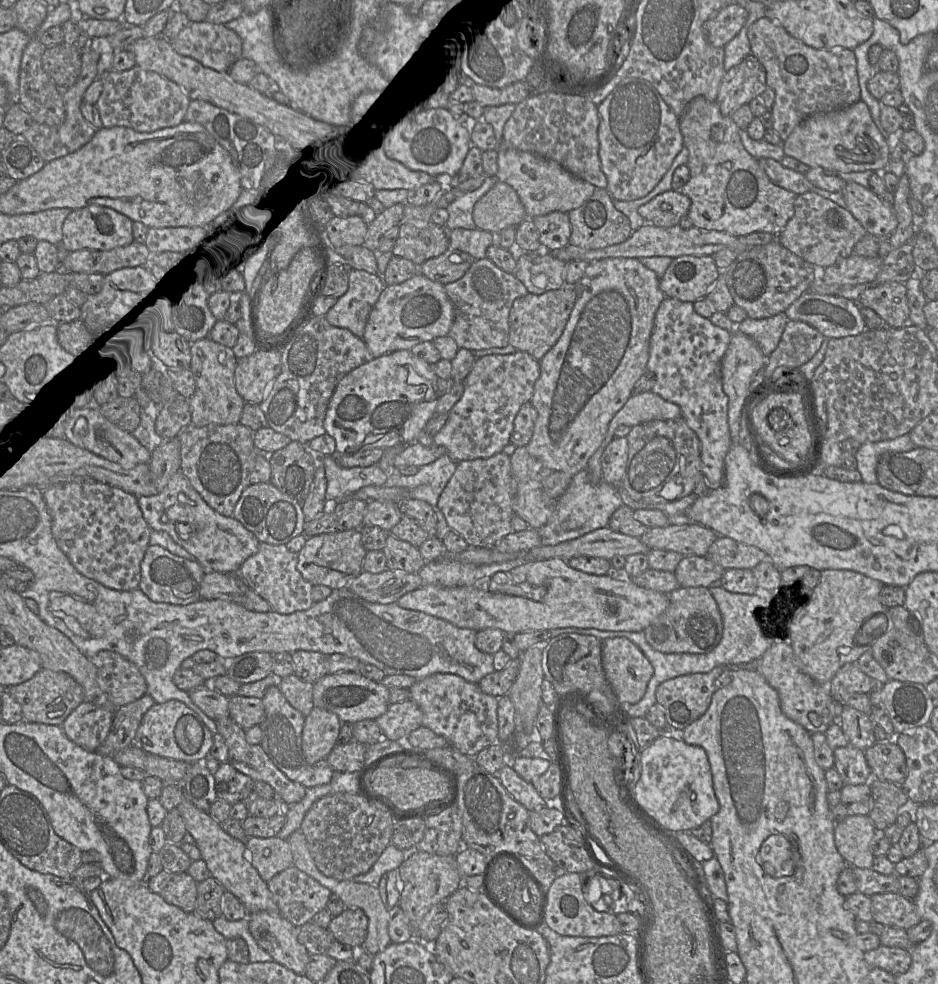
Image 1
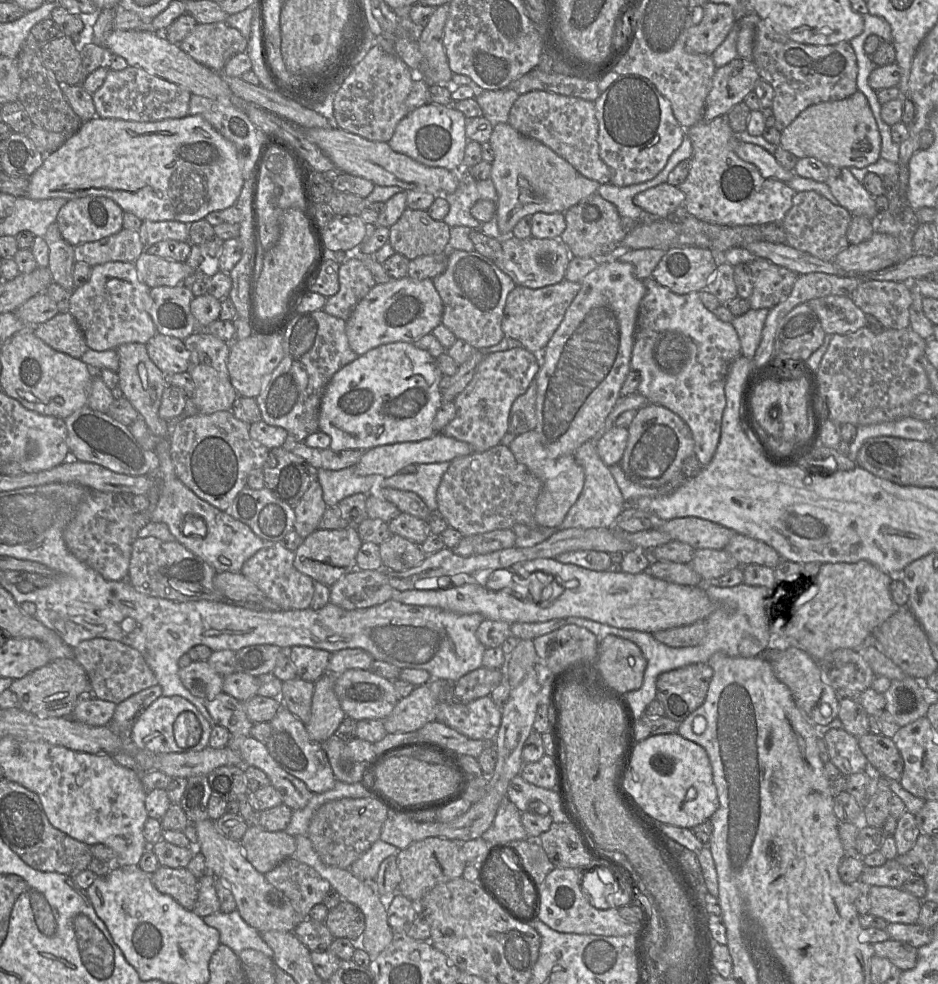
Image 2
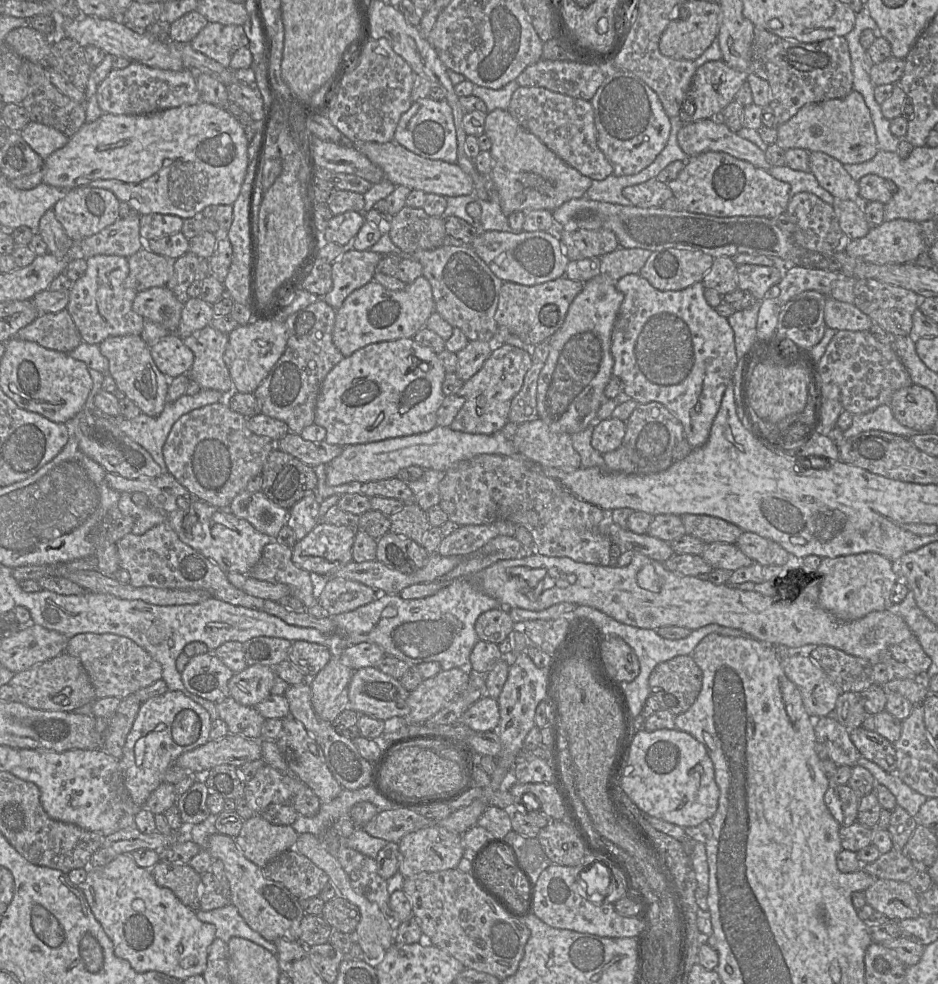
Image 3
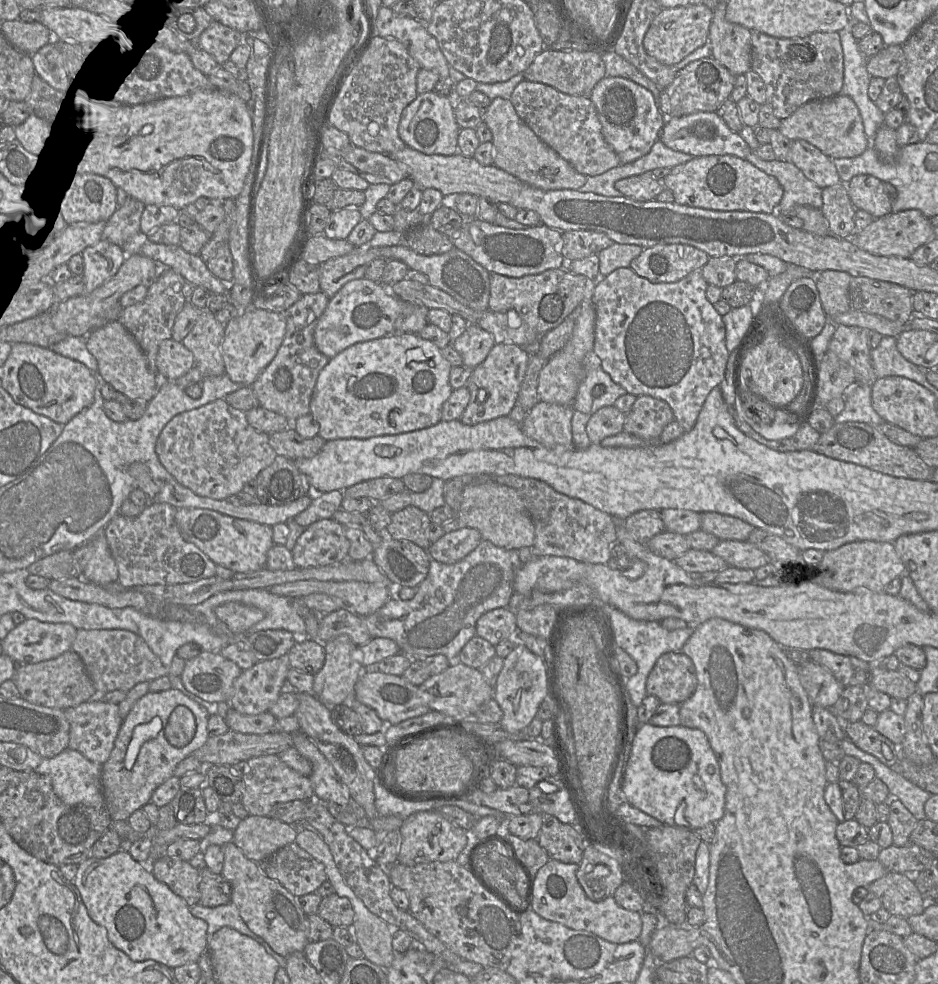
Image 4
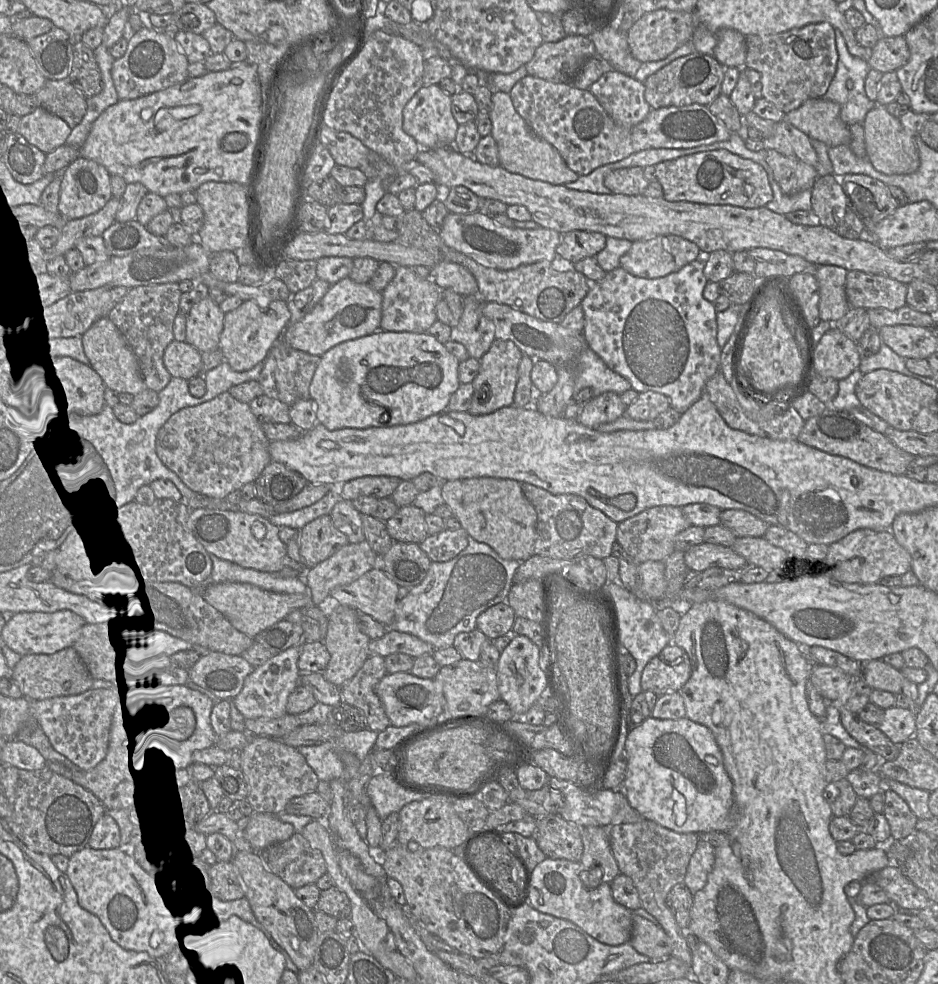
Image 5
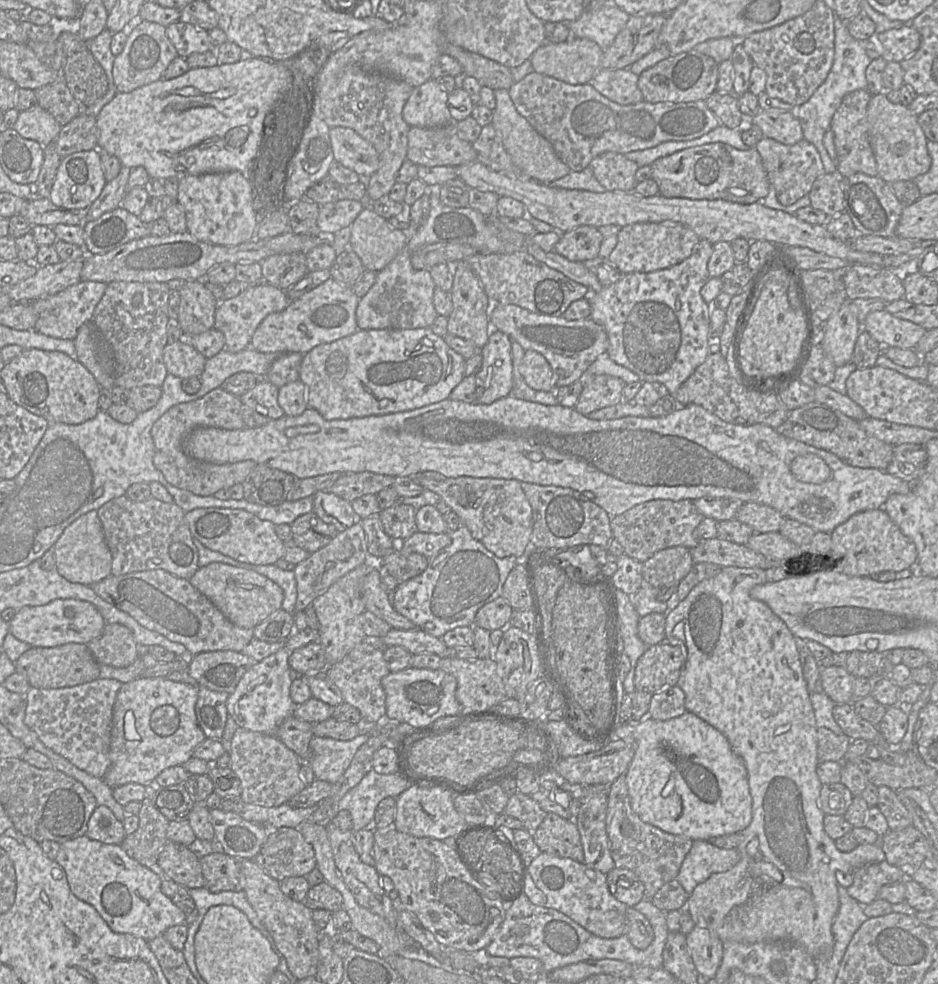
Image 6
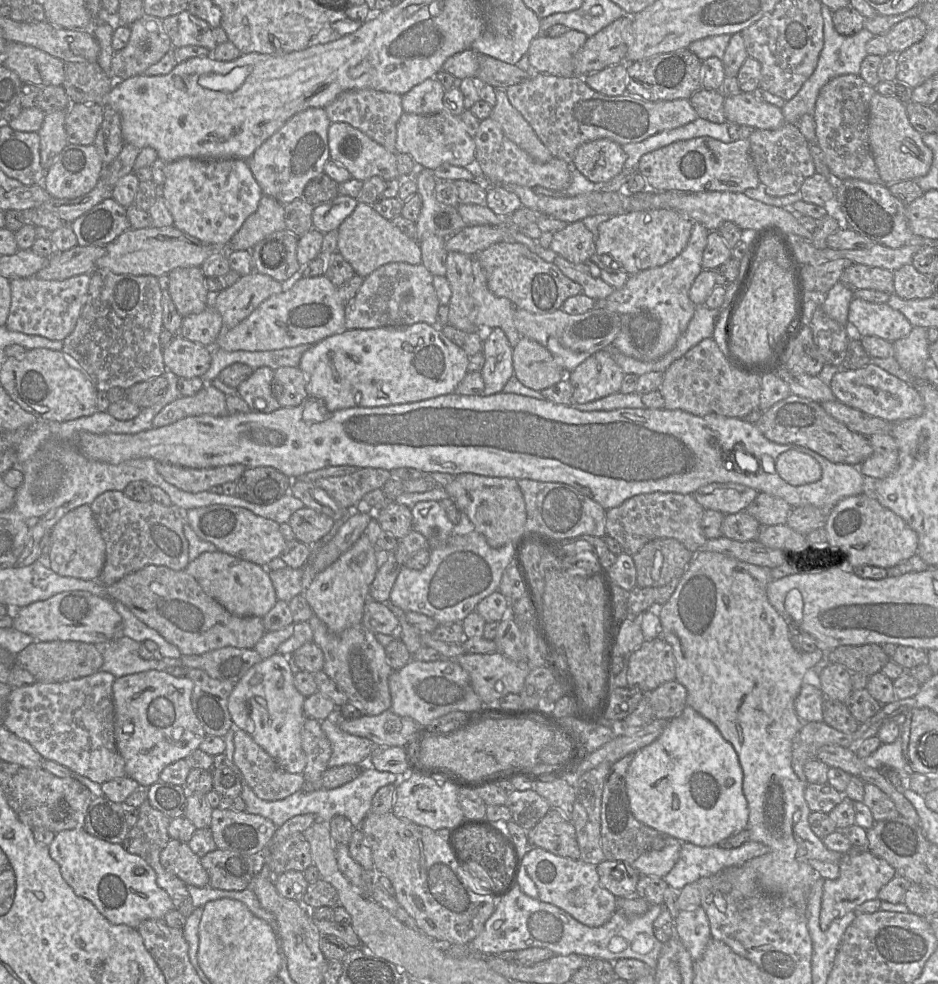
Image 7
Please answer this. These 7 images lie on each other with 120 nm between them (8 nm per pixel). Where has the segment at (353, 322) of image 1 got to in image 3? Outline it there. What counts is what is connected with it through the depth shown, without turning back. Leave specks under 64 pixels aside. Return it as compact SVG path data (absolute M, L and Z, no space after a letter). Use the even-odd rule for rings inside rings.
M352 246L337 258L332 265L332 288L322 298L337 310L354 290L373 279L375 268L383 256L371 250L358 251Z

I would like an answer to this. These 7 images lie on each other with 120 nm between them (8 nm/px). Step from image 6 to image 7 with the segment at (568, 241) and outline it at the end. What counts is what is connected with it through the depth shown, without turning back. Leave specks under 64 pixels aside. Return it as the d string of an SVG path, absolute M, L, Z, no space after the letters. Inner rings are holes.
M576 221L553 232L549 248L571 263L586 263L596 255L595 236L582 221Z

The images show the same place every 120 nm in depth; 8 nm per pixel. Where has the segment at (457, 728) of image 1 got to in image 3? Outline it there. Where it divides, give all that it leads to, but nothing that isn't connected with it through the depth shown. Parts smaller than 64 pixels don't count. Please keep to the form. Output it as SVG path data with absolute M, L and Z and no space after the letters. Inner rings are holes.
M484 695L472 704L459 718L459 722L475 732L496 730L500 721L499 706L496 699Z

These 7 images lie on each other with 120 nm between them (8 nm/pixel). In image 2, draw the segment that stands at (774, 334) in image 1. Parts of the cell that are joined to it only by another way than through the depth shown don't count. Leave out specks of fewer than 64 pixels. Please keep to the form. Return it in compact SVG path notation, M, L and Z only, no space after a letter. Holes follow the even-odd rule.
M750 309L741 316L734 317L731 321L732 326L736 330L742 355L753 360L755 352L760 344L763 326L769 309Z

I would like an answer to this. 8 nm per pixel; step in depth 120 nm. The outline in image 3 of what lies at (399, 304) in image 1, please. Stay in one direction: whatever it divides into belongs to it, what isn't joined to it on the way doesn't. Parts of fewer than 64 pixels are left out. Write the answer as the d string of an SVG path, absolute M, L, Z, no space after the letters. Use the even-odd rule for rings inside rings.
M419 276L399 291L386 289L372 279L350 293L335 311L332 340L342 355L347 357L368 344L413 338L434 311L432 288L424 276Z

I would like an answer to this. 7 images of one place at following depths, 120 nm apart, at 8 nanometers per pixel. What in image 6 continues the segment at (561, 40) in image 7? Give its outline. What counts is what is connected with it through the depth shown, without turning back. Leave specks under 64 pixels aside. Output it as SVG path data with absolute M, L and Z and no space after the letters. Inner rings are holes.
M570 37L559 42L545 42L530 56L535 72L568 84L586 84L600 69L603 50L590 39Z

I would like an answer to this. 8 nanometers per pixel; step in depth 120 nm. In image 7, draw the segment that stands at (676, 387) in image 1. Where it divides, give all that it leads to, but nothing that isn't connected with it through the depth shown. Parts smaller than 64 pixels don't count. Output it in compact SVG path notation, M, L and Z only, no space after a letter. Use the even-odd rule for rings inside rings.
M693 222L689 241L684 250L666 264L629 275L625 285L597 306L618 314L621 327L612 347L626 356L642 362L656 361L669 353L680 336L686 331L696 309L689 297L689 290L696 277L703 270L702 257L707 245L706 227Z

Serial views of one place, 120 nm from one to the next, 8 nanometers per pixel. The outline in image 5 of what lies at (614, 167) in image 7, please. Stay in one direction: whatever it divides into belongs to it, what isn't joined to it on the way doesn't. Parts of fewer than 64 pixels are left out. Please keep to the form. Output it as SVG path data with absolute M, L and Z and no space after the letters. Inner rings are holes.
M642 167L619 168L609 172L604 185L614 194L643 195L649 185Z

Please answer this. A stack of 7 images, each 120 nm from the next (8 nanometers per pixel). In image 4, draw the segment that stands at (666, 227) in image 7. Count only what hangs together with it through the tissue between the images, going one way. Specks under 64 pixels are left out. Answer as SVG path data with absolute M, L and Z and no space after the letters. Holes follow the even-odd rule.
M659 244L643 249L630 263L636 274L652 283L677 282L709 260L702 250L686 244Z

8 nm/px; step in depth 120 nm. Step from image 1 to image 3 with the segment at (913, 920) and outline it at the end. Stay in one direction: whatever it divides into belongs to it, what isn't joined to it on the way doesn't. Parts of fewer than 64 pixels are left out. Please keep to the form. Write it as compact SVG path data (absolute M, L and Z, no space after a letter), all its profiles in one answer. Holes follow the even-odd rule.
M876 880L865 890L866 904L891 921L915 919L922 913L919 895L907 881Z

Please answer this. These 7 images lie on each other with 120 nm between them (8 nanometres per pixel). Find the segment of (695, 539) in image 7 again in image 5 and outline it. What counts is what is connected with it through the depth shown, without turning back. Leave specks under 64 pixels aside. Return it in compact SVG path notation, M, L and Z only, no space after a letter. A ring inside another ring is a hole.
M655 506L618 523L616 541L638 564L646 561L664 561L675 551L676 536L691 526L681 508Z

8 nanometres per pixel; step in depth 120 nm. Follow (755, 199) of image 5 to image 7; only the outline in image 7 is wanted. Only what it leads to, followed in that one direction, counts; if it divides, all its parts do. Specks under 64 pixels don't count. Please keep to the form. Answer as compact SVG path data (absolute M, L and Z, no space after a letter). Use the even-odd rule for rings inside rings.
M708 136L677 141L644 154L640 158L636 170L645 177L649 189L655 191L728 191L744 193L747 189L756 188L760 184L758 172L750 154L748 138L729 143Z

